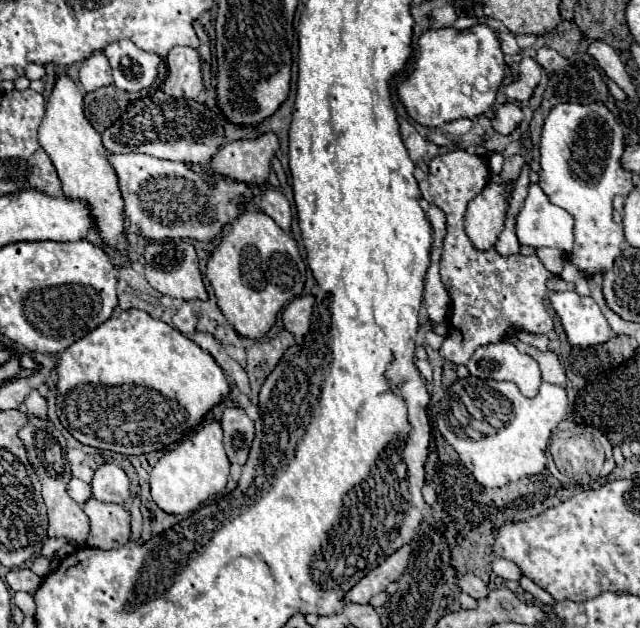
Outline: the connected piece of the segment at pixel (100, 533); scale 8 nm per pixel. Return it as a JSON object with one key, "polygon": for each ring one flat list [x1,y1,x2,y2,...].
{"polygon":[[87,499,83,511,89,517,87,545,97,549,117,549,129,541,129,513,115,503]]}

